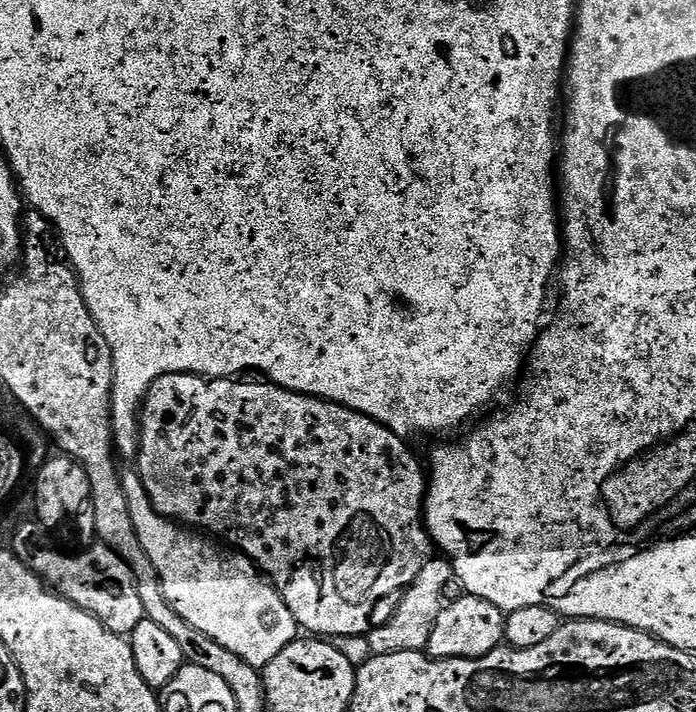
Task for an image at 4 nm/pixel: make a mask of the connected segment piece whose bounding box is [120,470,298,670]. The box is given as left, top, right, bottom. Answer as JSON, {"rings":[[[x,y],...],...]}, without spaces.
{"rings":[[[121,471],[120,481],[122,490],[126,494],[126,502],[130,506],[130,522],[134,526],[134,534],[138,534],[138,542],[142,550],[146,550],[162,582],[166,602],[170,602],[178,618],[190,622],[194,630],[202,630],[206,638],[214,638],[218,646],[226,646],[230,654],[238,654],[238,658],[242,658],[254,669],[262,670],[271,660],[278,658],[278,654],[282,654],[284,647],[297,639],[298,625],[284,599],[265,579],[260,569],[253,564],[252,559],[249,556],[241,556],[235,550],[225,550],[219,543],[163,516],[150,502],[150,494],[146,494],[146,486],[142,482],[139,471]]]}

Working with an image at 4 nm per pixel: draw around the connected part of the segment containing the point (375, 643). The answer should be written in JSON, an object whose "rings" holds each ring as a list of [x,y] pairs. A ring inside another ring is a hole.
{"rings":[[[429,558],[422,566],[418,578],[414,578],[414,582],[409,584],[403,595],[399,597],[400,605],[393,610],[392,617],[385,624],[377,623],[367,633],[373,656],[399,652],[424,652],[427,649],[430,634],[434,634],[434,622],[438,622],[438,614],[446,603],[444,591],[447,590],[448,583],[453,583],[454,580],[451,563],[444,558],[436,559]]]}

